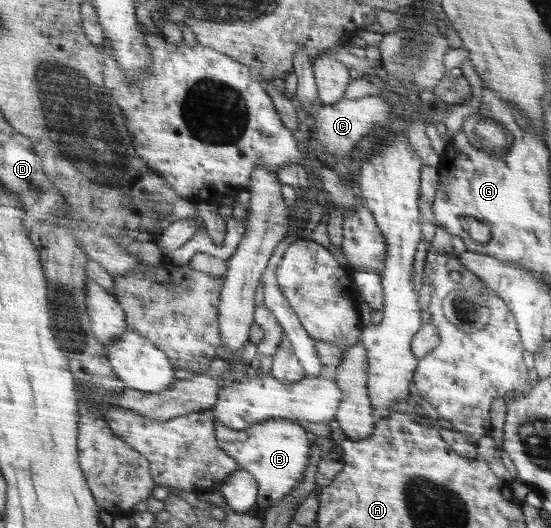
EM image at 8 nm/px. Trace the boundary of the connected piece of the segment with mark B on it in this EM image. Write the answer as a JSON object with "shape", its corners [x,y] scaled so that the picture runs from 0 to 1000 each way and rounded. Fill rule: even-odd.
{"shape":[[[485,794],[437,814],[397,807],[392,826],[414,864],[463,905],[468,919],[465,956],[479,970],[525,945],[550,915],[564,871],[566,830],[539,795]]]}

